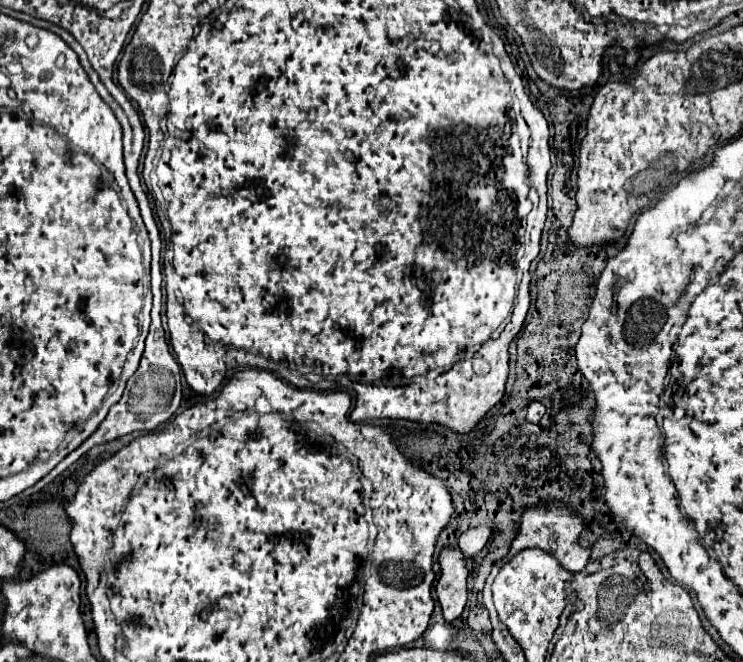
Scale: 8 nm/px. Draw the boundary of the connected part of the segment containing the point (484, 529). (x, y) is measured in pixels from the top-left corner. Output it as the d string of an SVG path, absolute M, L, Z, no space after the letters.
M479 525L479 527L475 527L475 529L467 529L467 531L459 537L457 547L461 549L461 553L463 553L465 557L475 557L477 553L483 551L483 547L485 547L487 541L491 539L491 535L493 535L493 531L491 531L491 527L487 527L487 525Z

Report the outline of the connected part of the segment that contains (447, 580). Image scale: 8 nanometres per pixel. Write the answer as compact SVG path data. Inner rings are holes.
M447 547L441 553L441 577L437 581L437 599L443 609L443 617L447 623L461 617L463 607L467 603L467 567L465 557L461 557L457 547Z

